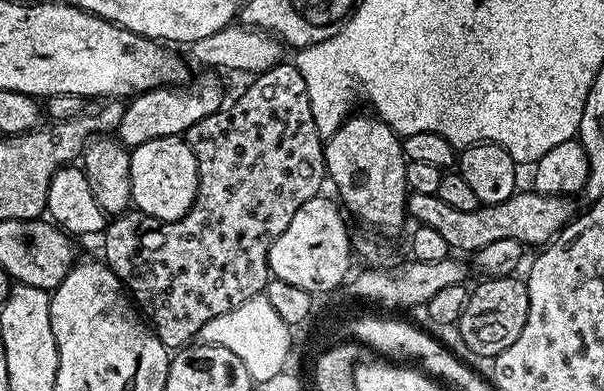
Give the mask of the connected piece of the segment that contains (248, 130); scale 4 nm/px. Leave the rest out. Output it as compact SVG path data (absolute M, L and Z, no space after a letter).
M284 60L278 62L273 68L269 68L263 74L256 74L250 79L247 91L236 100L235 103L224 105L217 112L197 120L193 128L189 128L185 135L185 140L197 160L197 172L199 173L199 183L193 204L185 216L181 216L175 222L156 222L154 218L148 218L138 212L128 212L112 217L108 221L106 230L101 235L103 241L102 257L107 263L107 267L119 277L128 295L133 299L134 305L141 311L142 317L146 319L152 330L161 340L161 344L167 347L168 351L174 352L188 344L194 343L198 339L201 328L209 324L209 320L217 320L217 316L225 316L237 304L245 304L253 296L264 293L267 283L272 277L269 268L269 248L273 248L273 240L289 228L293 221L293 216L297 213L297 208L305 204L305 200L316 197L319 190L325 186L325 167L323 164L324 139L319 137L317 124L313 124L313 108L309 108L309 88L305 88L305 76L295 67L294 61Z

